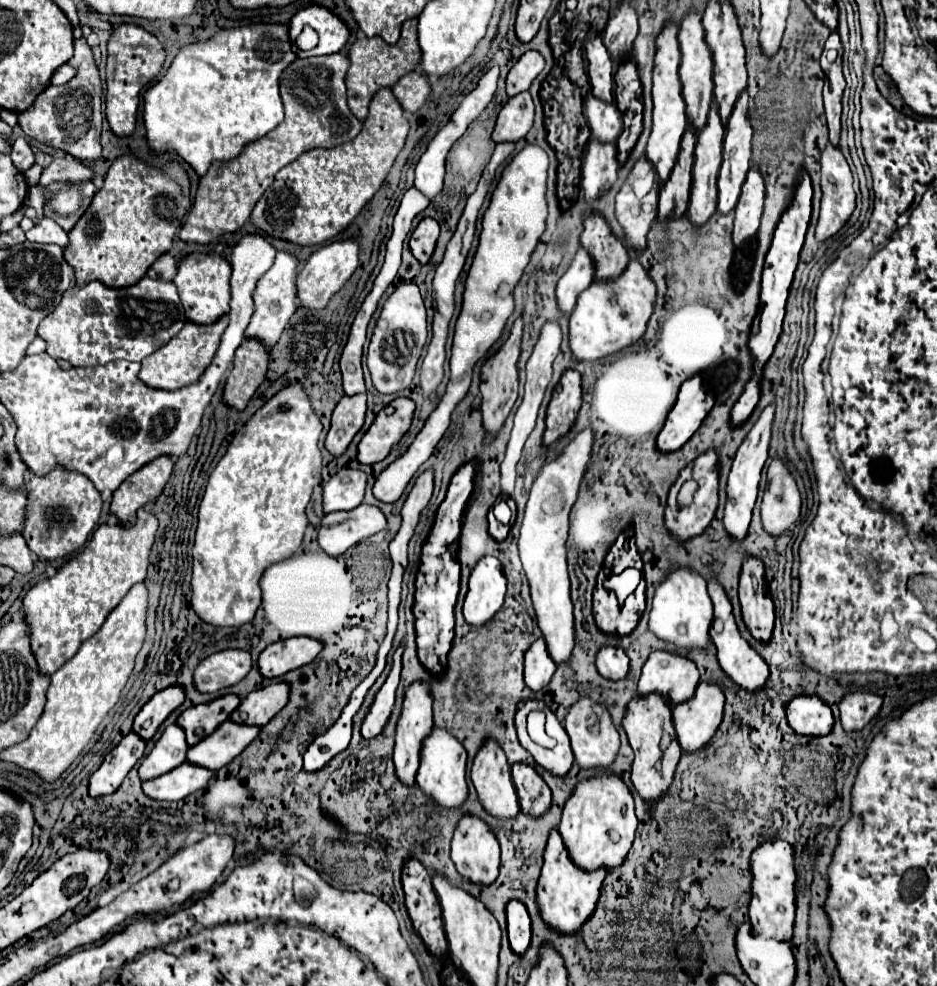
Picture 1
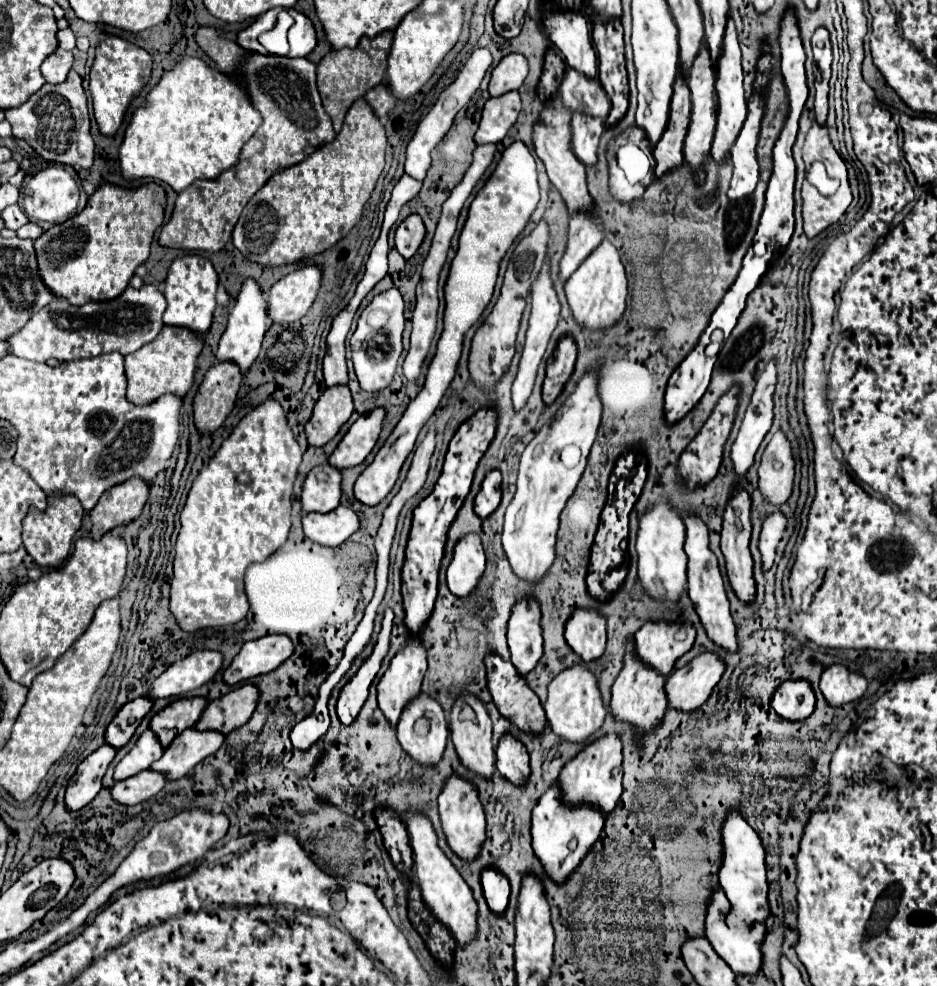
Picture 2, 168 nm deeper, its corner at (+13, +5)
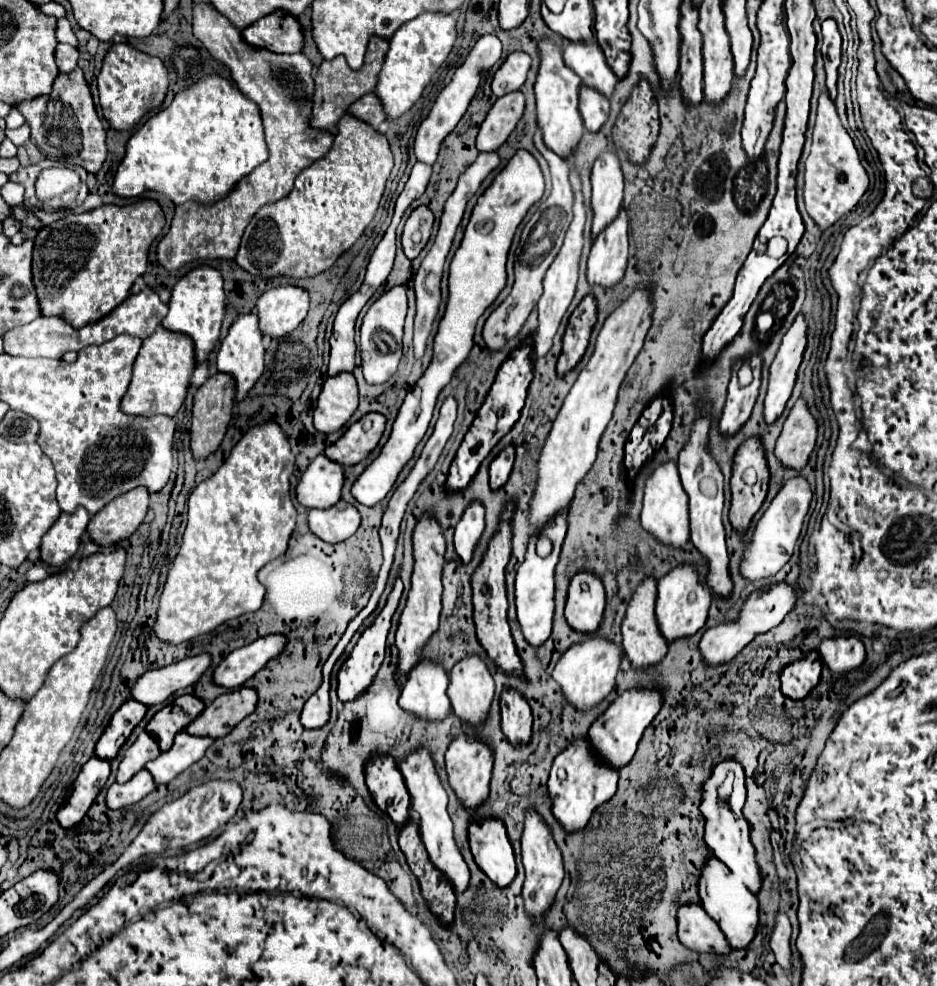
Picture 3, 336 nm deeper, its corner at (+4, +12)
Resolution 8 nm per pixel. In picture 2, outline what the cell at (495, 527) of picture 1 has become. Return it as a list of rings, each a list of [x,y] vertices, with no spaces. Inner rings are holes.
[[[492,472],[482,482],[482,490],[478,492],[474,502],[474,512],[480,518],[488,518],[498,508],[498,504],[500,504],[500,478],[498,478],[498,472]]]

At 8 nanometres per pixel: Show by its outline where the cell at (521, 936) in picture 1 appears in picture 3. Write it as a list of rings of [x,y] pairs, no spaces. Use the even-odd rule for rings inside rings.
[[[487,817],[471,821],[467,829],[469,847],[479,869],[497,885],[505,887],[515,877],[515,855],[501,819]]]

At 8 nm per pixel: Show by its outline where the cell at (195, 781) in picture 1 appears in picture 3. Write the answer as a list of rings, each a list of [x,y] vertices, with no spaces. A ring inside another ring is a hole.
[[[141,769],[137,771],[127,783],[119,785],[119,783],[113,783],[109,789],[107,789],[107,795],[105,795],[105,805],[109,809],[123,809],[127,805],[133,805],[137,801],[141,801],[145,795],[149,795],[151,791],[155,789],[155,783],[151,779],[151,773]]]

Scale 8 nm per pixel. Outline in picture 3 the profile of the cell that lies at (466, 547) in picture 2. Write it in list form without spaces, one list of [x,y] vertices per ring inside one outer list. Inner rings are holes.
[[[473,501],[465,507],[457,527],[455,527],[455,551],[461,557],[463,563],[469,561],[469,557],[473,555],[473,549],[477,545],[477,541],[481,539],[483,527],[485,527],[485,507],[481,501]]]

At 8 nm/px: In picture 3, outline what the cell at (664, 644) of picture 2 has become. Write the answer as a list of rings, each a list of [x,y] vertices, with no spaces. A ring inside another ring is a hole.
[[[683,563],[673,567],[667,575],[663,575],[659,579],[659,597],[655,611],[657,611],[659,629],[665,635],[665,639],[673,641],[679,637],[689,637],[695,635],[699,629],[703,629],[711,599],[713,599],[711,589],[699,581],[699,575],[693,565]]]

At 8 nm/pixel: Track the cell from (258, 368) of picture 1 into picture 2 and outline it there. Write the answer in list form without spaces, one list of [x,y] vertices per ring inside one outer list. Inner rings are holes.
[[[232,362],[214,364],[194,396],[194,420],[200,432],[214,432],[230,414],[242,384],[242,370]]]

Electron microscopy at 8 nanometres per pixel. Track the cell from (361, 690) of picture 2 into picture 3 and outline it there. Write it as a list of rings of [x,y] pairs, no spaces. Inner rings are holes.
[[[397,577],[397,579],[395,579],[395,585],[393,585],[393,591],[389,593],[383,611],[375,617],[373,625],[367,627],[367,629],[361,633],[361,637],[359,637],[359,641],[355,643],[353,651],[349,653],[349,657],[345,659],[345,663],[341,665],[341,669],[339,669],[339,673],[337,673],[337,695],[339,695],[341,701],[353,701],[353,697],[357,697],[357,693],[361,693],[361,689],[367,689],[367,687],[369,687],[369,681],[373,681],[373,677],[377,675],[377,669],[381,667],[381,661],[383,661],[383,655],[385,655],[385,643],[387,643],[389,627],[391,627],[391,617],[393,617],[393,613],[395,613],[395,609],[397,609],[401,591],[403,591],[403,583],[401,583],[401,579]]]

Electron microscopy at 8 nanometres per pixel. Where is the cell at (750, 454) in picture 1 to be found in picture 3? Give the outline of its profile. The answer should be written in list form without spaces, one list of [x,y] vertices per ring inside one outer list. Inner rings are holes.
[[[799,313],[791,329],[785,333],[777,357],[769,369],[771,375],[765,397],[765,423],[769,425],[783,413],[791,397],[805,347],[807,347],[807,323],[805,323],[805,315]]]

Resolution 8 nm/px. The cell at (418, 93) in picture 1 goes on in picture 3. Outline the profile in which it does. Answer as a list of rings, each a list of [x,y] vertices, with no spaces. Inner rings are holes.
[[[373,93],[357,99],[357,101],[349,107],[347,113],[353,115],[355,119],[359,119],[359,121],[369,123],[373,129],[377,129],[377,127],[387,119],[385,113],[381,113],[381,105],[377,105],[377,99],[373,97]]]

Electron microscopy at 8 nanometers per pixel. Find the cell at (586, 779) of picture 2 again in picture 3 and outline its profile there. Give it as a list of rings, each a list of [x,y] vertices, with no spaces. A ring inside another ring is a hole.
[[[653,687],[653,689],[627,689],[603,711],[603,715],[599,715],[595,719],[595,723],[589,729],[589,739],[605,763],[609,763],[615,769],[621,769],[623,765],[627,765],[633,759],[643,731],[649,727],[649,723],[655,719],[655,715],[659,713],[659,709],[663,705],[661,695],[663,695],[661,689],[657,689],[657,687]]]

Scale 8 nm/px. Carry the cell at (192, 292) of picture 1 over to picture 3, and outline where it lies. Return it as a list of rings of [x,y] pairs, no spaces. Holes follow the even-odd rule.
[[[197,267],[189,271],[183,279],[179,279],[177,285],[173,287],[171,301],[169,301],[169,313],[165,315],[161,325],[167,331],[183,333],[191,337],[195,345],[195,361],[197,365],[201,365],[209,359],[209,353],[213,351],[219,339],[223,315],[225,315],[225,293],[223,293],[221,273],[213,267]]]

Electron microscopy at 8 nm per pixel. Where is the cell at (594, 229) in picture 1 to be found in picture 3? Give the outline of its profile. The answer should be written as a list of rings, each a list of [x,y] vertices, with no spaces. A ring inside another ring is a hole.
[[[545,37],[539,41],[539,59],[541,63],[539,63],[537,81],[535,81],[537,123],[543,129],[543,137],[549,149],[555,149],[557,153],[561,153],[561,157],[569,157],[577,147],[581,133],[585,131],[585,127],[581,125],[581,115],[577,107],[581,79],[565,65],[561,43],[551,37]]]

